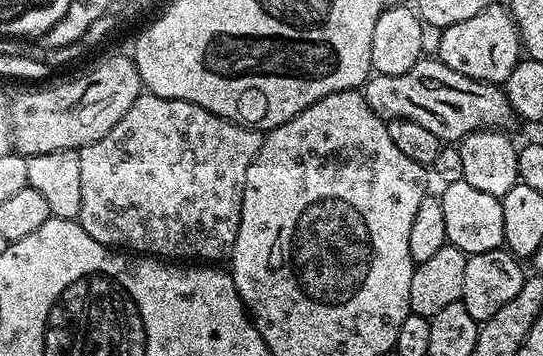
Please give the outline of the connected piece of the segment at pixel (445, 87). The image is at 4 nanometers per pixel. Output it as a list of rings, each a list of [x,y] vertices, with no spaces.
[[[423,56],[414,66],[407,68],[407,72],[399,76],[374,73],[366,81],[363,93],[371,112],[375,112],[380,118],[415,120],[415,124],[423,124],[427,132],[435,132],[435,136],[445,144],[460,143],[461,139],[476,130],[501,130],[515,118],[511,104],[500,85],[471,80],[471,76],[463,76],[463,72],[455,72],[455,68],[447,68],[447,64],[443,64],[436,56]]]

